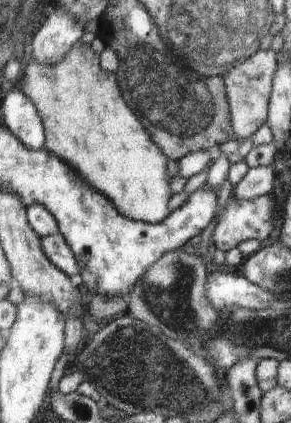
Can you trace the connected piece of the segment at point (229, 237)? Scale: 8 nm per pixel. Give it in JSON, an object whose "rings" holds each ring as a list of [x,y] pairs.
{"rings":[[[269,196],[254,200],[231,197],[210,238],[213,249],[228,253],[247,239],[264,241],[273,228],[273,211],[274,201]]]}

